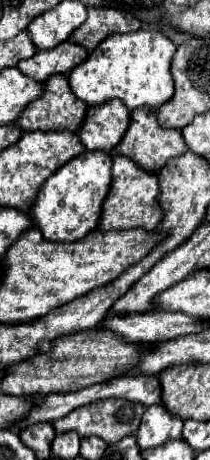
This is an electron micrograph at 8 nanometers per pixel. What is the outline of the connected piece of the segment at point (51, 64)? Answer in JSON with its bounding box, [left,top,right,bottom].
[17,41,89,83]

